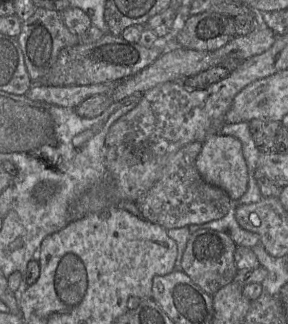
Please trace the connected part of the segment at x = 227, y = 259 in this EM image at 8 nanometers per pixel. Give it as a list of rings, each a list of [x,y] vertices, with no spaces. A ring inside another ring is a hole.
[[[200,229],[192,233],[184,250],[181,269],[207,294],[214,295],[219,289],[231,283],[237,273],[234,252],[237,245],[225,232]]]

